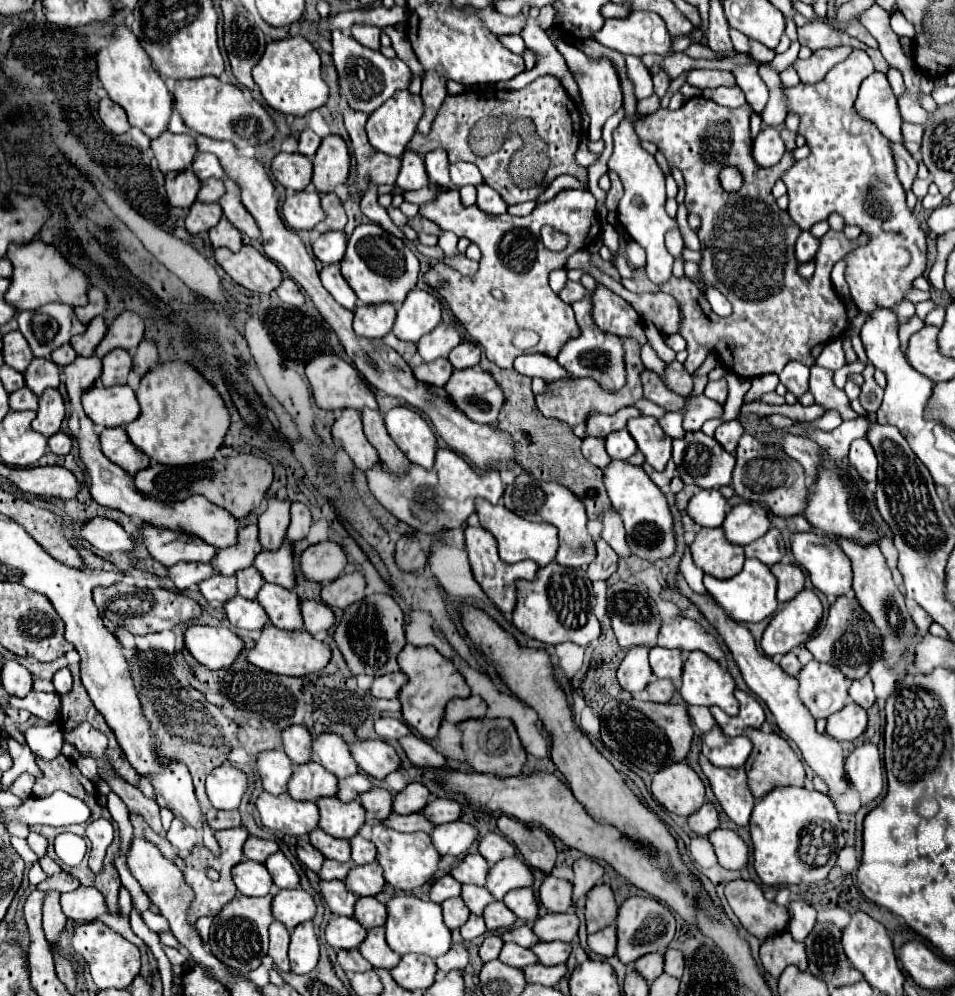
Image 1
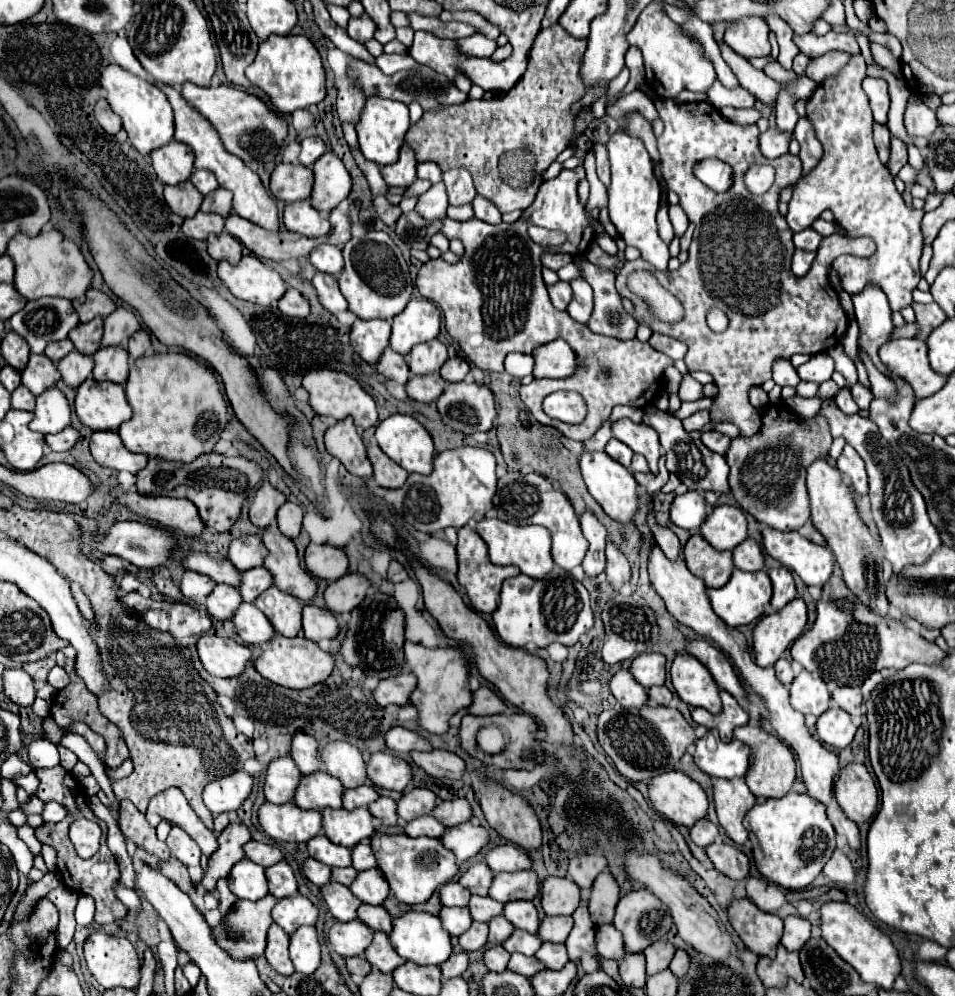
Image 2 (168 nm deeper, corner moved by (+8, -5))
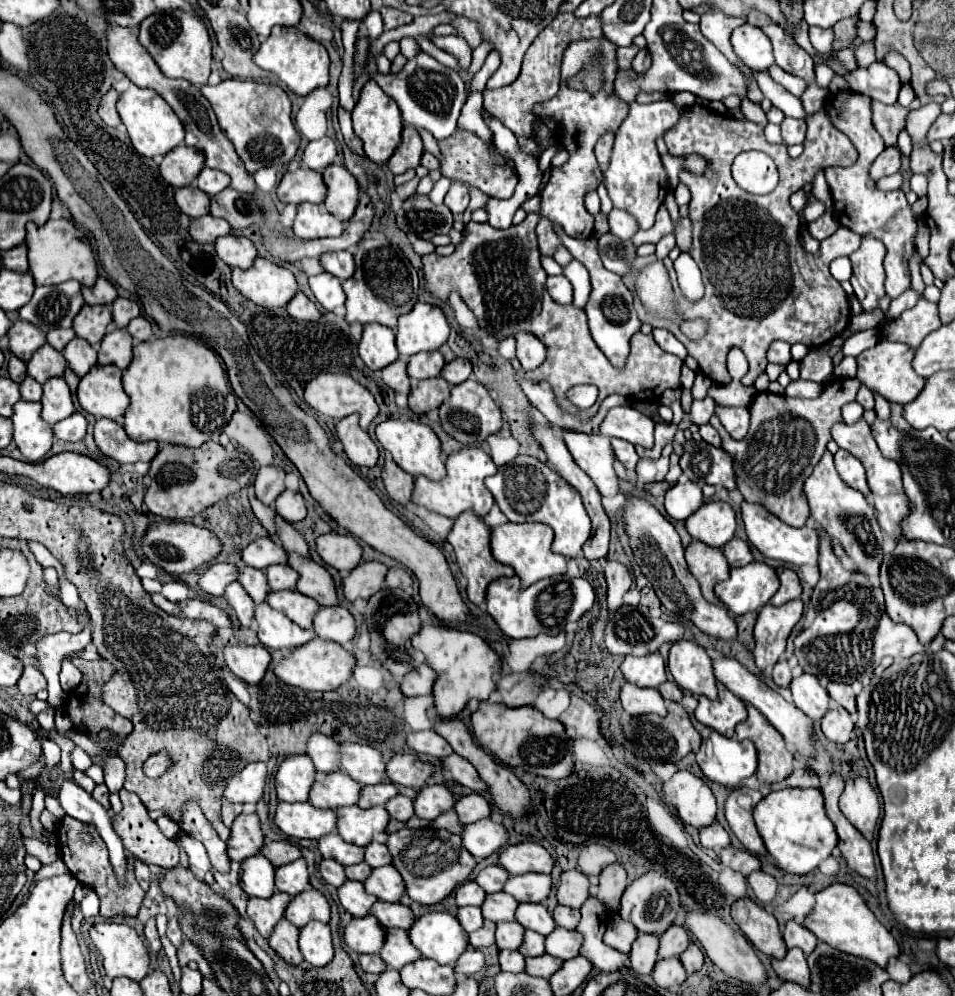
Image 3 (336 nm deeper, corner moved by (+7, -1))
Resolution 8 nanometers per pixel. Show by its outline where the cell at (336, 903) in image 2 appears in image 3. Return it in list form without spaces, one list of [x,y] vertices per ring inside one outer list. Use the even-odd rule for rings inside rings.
[[[347,881],[343,887],[339,887],[339,899],[341,899],[341,905],[353,917],[365,917],[365,915],[369,915],[371,905],[377,901],[375,895],[369,895],[363,889],[361,881]]]

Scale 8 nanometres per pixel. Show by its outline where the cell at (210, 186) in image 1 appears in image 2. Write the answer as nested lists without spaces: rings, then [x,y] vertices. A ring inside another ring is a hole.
[[[218,187],[216,191],[212,191],[212,193],[208,193],[208,195],[204,197],[204,201],[202,201],[202,207],[200,207],[200,209],[202,209],[202,211],[206,211],[206,213],[218,213],[218,215],[226,217],[226,215],[230,213],[230,209],[232,209],[230,199],[232,199],[230,191],[226,191],[226,189]]]

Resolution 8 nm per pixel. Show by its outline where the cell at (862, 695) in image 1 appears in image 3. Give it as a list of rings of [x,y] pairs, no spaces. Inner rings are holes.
[[[829,683],[827,685],[827,693],[829,693],[829,697],[833,701],[837,701],[841,707],[845,707],[853,715],[853,719],[855,719],[855,715],[857,715],[855,693],[853,693],[853,689],[849,685],[845,685],[845,683]]]

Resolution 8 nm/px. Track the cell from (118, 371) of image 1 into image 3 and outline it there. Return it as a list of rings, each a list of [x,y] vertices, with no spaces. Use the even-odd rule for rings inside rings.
[[[115,329],[113,333],[107,333],[99,347],[99,365],[117,365],[119,369],[127,369],[131,363],[131,335],[127,329]]]

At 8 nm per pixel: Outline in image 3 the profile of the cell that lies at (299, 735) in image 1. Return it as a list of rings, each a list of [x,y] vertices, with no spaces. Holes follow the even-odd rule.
[[[313,735],[309,739],[307,755],[313,759],[313,765],[319,773],[333,773],[341,769],[341,745],[327,735]]]

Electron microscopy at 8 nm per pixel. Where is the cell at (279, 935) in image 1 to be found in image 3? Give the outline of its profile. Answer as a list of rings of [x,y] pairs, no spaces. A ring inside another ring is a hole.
[[[281,919],[281,923],[277,923],[277,927],[275,927],[269,943],[279,953],[281,959],[285,959],[291,965],[299,965],[303,961],[303,955],[299,951],[297,939],[299,939],[299,929],[293,923],[289,923],[287,919]]]

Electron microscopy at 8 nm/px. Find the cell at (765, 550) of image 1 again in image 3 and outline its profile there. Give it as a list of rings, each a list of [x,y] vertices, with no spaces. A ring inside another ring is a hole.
[[[731,539],[723,547],[723,555],[725,555],[725,559],[727,559],[727,563],[731,567],[743,567],[743,565],[747,565],[747,563],[753,561],[749,545],[745,541],[741,541],[741,539]]]

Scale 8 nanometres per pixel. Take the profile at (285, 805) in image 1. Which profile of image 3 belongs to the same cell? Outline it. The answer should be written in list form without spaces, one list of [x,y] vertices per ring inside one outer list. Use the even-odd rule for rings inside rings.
[[[279,803],[275,813],[277,827],[295,839],[321,839],[337,827],[331,809],[317,809],[311,803]]]

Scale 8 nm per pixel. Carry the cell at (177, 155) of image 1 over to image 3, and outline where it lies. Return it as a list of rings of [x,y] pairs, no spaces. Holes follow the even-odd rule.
[[[187,145],[175,147],[175,151],[169,151],[159,167],[163,179],[171,183],[173,187],[185,187],[191,185],[193,179],[201,173],[205,165],[203,151]]]

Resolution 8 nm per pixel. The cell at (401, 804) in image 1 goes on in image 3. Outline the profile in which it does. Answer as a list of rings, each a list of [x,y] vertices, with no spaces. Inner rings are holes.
[[[427,785],[415,799],[415,815],[427,821],[437,819],[441,813],[455,807],[455,795],[445,785]]]

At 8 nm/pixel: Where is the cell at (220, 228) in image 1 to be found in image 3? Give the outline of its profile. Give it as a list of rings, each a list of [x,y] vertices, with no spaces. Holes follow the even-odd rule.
[[[225,235],[215,241],[217,255],[229,265],[239,269],[249,269],[257,259],[257,249],[251,239],[243,235]]]

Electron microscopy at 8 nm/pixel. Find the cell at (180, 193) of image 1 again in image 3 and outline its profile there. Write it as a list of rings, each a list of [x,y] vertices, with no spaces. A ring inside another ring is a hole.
[[[189,185],[189,187],[175,189],[175,201],[185,215],[189,215],[191,219],[197,219],[197,217],[203,217],[209,213],[211,197],[203,191],[199,191],[197,187]]]

